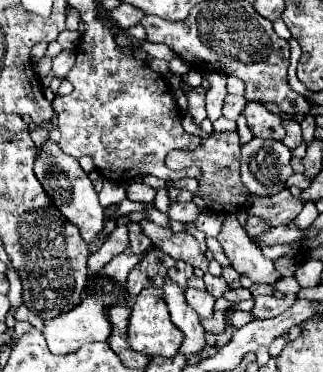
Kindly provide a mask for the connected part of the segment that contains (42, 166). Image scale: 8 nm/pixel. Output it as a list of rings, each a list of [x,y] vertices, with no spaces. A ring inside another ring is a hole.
[[[51,140],[43,146],[41,156],[35,158],[35,174],[41,182],[47,196],[55,202],[55,206],[61,210],[61,214],[79,228],[83,240],[91,244],[103,230],[105,230],[105,208],[99,204],[99,196],[93,188],[93,182],[83,172],[79,162],[59,150],[59,146]]]

